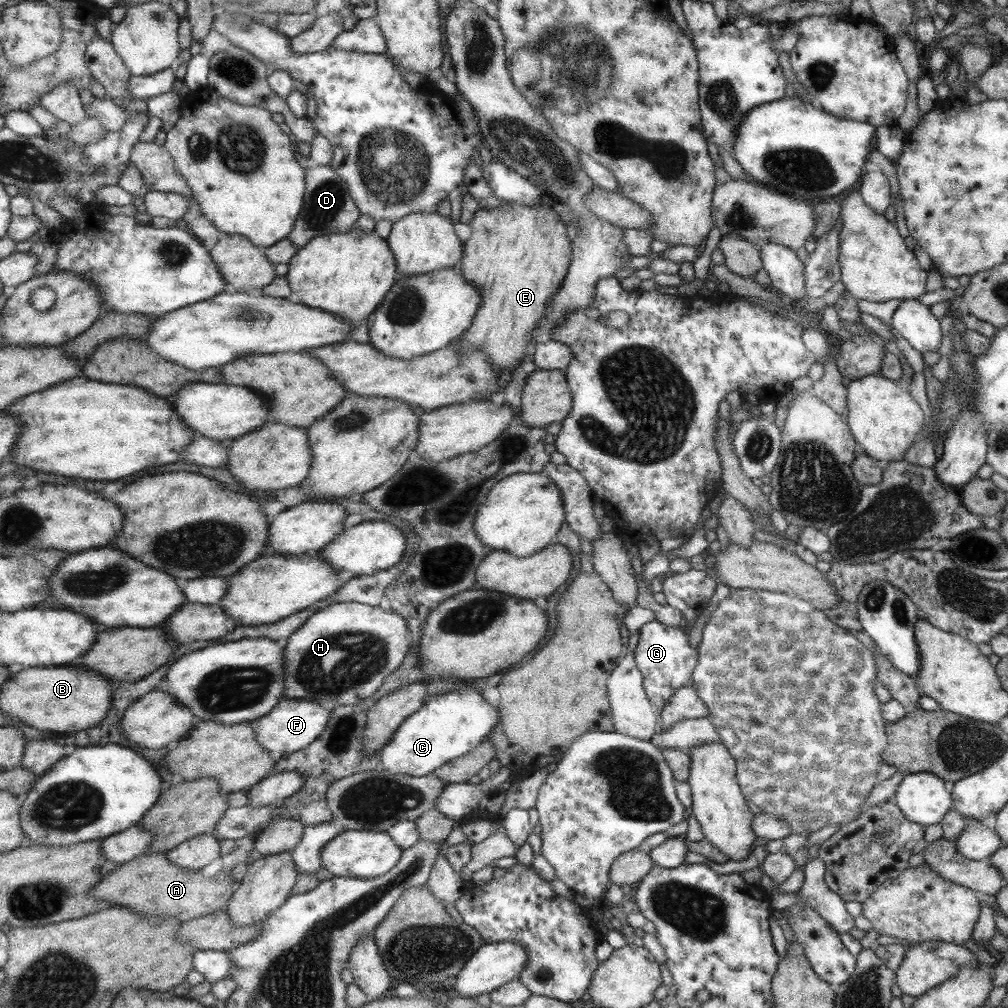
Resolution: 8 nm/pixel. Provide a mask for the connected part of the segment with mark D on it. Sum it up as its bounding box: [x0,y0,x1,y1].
[287,163,359,249]

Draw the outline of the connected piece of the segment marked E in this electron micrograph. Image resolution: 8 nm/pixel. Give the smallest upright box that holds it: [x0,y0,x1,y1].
[457,203,573,378]

